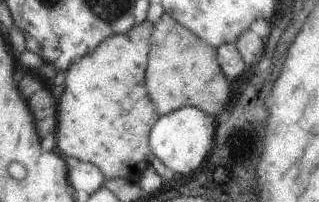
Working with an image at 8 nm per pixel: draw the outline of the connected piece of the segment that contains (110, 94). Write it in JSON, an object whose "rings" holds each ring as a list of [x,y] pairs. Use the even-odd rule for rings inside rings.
{"rings":[[[143,21],[142,24],[135,25],[135,28],[131,29],[128,33],[112,34],[112,37],[107,37],[90,55],[81,57],[82,59],[78,63],[66,70],[66,79],[64,82],[66,86],[59,103],[59,128],[54,133],[57,138],[56,150],[66,155],[66,157],[76,158],[80,161],[97,165],[106,178],[128,178],[133,182],[138,182],[144,170],[151,165],[155,157],[155,153],[152,153],[150,137],[151,129],[154,127],[156,121],[159,120],[160,113],[155,106],[155,102],[151,100],[150,90],[146,84],[147,65],[150,63],[150,36],[154,32],[154,29],[155,26],[153,23]]]}

